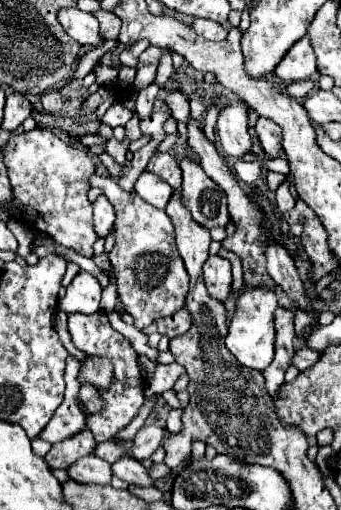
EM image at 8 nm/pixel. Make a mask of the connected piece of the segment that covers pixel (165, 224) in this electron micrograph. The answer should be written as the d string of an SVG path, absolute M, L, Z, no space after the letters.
M95 173L90 177L90 185L102 188L116 210L116 242L108 258L114 268L116 282L120 284L120 298L124 302L124 308L128 314L134 316L134 326L142 330L154 320L182 310L190 278L178 254L174 242L174 224L168 214L144 202L142 198L138 198L138 194L124 192L110 176Z

